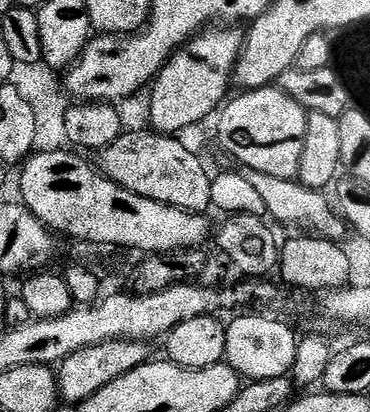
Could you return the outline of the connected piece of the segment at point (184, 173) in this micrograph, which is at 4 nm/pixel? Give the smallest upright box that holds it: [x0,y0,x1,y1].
[99,131,211,213]

